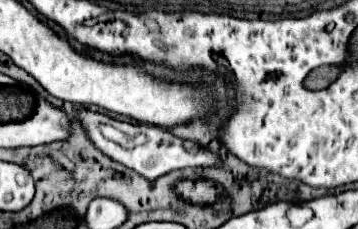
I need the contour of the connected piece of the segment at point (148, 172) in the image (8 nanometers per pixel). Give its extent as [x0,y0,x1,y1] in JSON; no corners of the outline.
[81,109,221,181]

